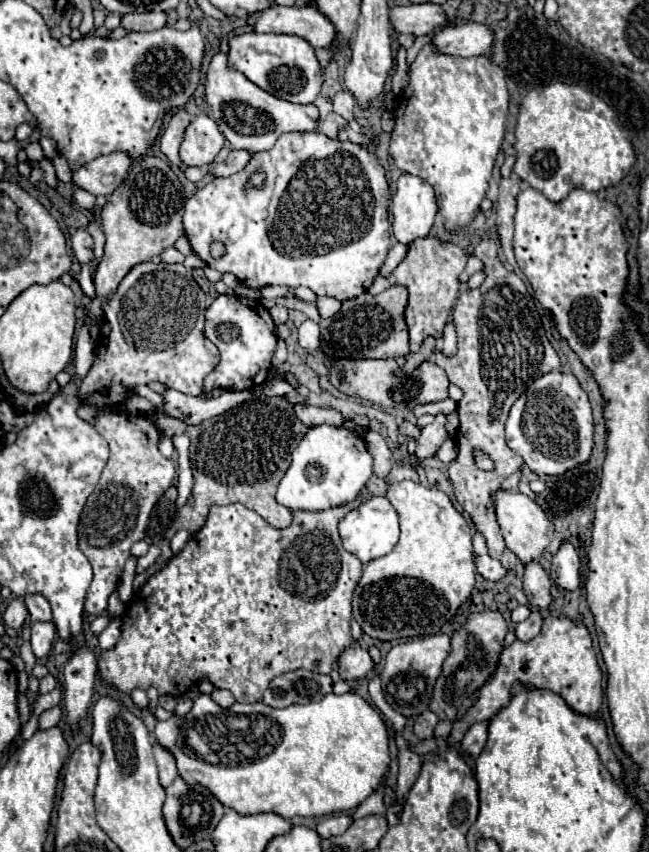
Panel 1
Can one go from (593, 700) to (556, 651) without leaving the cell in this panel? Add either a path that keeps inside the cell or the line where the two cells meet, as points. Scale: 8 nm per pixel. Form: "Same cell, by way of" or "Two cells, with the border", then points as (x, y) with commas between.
Same cell, by way of (567, 665)

